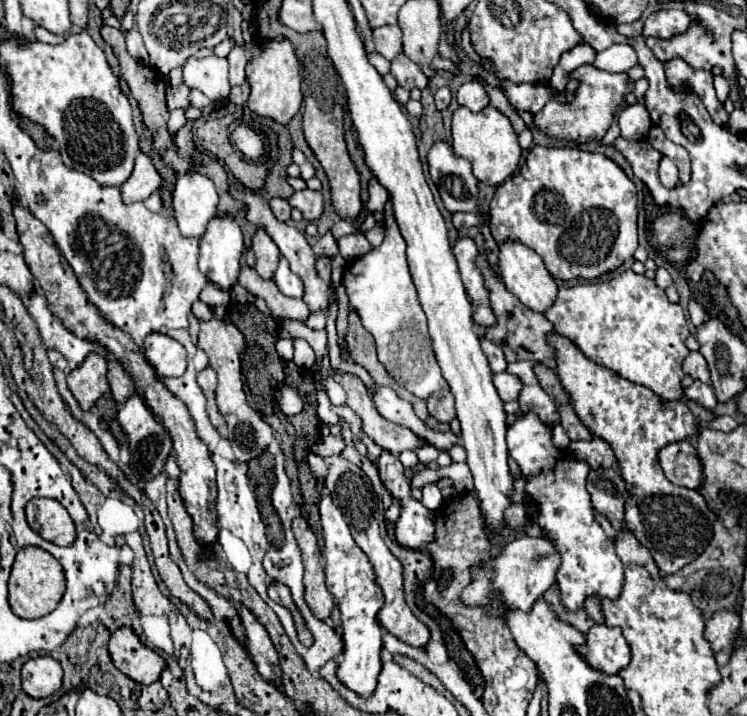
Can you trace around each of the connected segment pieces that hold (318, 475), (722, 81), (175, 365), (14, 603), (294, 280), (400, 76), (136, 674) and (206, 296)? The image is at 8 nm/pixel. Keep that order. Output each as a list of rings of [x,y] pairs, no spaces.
[[[308,454],[308,466],[310,466],[312,476],[314,476],[316,480],[324,482],[324,476],[326,476],[326,472],[328,472],[324,460],[322,460],[320,456],[316,456],[316,454]]]
[[[716,76],[716,78],[714,78],[714,88],[716,88],[716,96],[720,98],[720,102],[724,102],[724,100],[728,98],[728,92],[730,92],[730,82],[728,82],[728,78]]]
[[[150,334],[144,340],[144,358],[154,368],[156,376],[172,378],[186,372],[186,350],[170,336]]]
[[[28,546],[18,552],[16,562],[12,566],[10,580],[8,580],[8,592],[10,592],[8,600],[10,600],[10,608],[14,610],[16,616],[42,618],[42,616],[50,614],[58,606],[64,588],[66,588],[66,582],[64,582],[62,566],[46,550]]]
[[[280,258],[278,270],[276,270],[276,274],[274,274],[274,282],[276,282],[278,290],[280,290],[284,296],[288,296],[288,298],[300,298],[302,292],[304,292],[302,280],[298,280],[298,276],[290,270],[286,258]]]
[[[398,54],[394,60],[392,60],[392,76],[398,80],[398,84],[406,90],[412,90],[412,88],[426,88],[428,84],[428,78],[424,76],[424,72],[404,54]]]
[[[118,628],[108,642],[108,652],[114,666],[138,684],[156,682],[166,666],[164,658],[146,648],[132,628]]]
[[[208,283],[200,293],[199,299],[210,306],[228,304],[230,302],[230,291],[220,290],[212,283]]]

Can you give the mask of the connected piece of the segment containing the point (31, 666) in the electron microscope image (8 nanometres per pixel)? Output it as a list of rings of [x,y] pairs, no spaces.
[[[38,656],[22,666],[22,690],[32,698],[48,698],[62,686],[62,666],[50,656]]]

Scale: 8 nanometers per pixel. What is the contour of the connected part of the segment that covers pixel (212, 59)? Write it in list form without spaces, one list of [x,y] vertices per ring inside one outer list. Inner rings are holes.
[[[210,54],[202,60],[190,58],[184,64],[184,84],[192,90],[200,90],[210,100],[218,100],[230,94],[228,84],[228,60]]]

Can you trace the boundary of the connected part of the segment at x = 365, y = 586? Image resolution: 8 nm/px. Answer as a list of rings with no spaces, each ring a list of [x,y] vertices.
[[[328,492],[322,494],[318,504],[320,520],[322,520],[322,536],[324,536],[324,560],[326,560],[326,586],[334,596],[334,602],[340,608],[342,620],[342,640],[344,640],[344,668],[342,662],[338,666],[338,680],[354,690],[360,698],[370,698],[376,690],[378,676],[382,670],[380,650],[382,650],[382,628],[376,622],[376,614],[384,604],[384,596],[380,588],[374,584],[374,570],[366,558],[366,554],[356,546],[348,524],[342,518],[342,512],[332,504]]]

